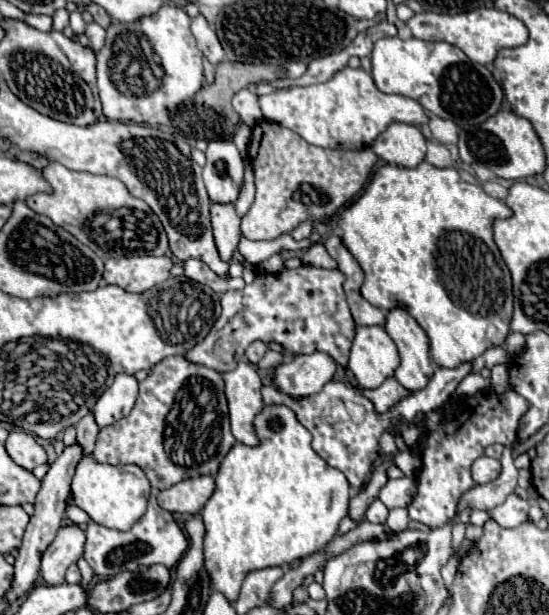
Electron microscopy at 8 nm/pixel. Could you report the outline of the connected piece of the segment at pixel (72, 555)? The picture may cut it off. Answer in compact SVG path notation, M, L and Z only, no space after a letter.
M78 525L62 527L42 555L42 577L46 585L62 585L66 569L84 553L84 531Z

